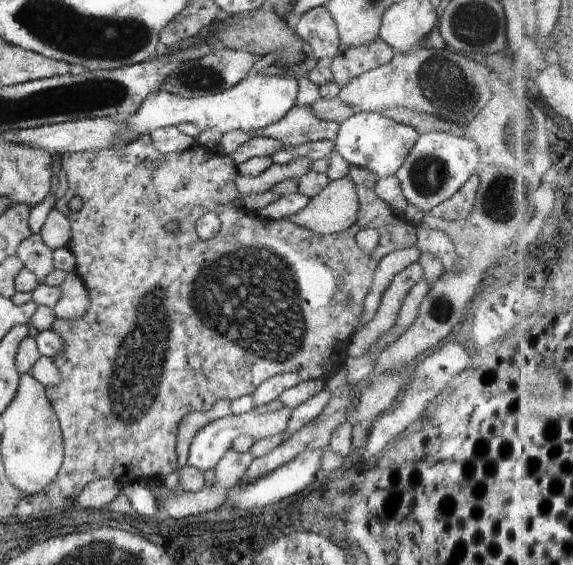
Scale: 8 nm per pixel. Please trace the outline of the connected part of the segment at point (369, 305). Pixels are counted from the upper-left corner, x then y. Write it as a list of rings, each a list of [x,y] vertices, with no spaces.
[[[414,246],[391,252],[380,260],[374,270],[370,290],[364,299],[364,312],[358,318],[360,326],[355,332],[358,332],[362,326],[366,326],[376,316],[384,291],[390,286],[393,278],[407,266],[418,263],[420,255],[421,252],[418,252]]]

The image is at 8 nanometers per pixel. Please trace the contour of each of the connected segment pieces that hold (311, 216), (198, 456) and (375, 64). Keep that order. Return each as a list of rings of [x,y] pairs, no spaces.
[[[344,177],[330,181],[310,202],[296,214],[282,220],[294,222],[318,236],[340,234],[352,228],[358,220],[359,200],[354,184]]]
[[[283,406],[282,410],[278,410],[278,412],[258,413],[253,409],[238,416],[228,415],[221,419],[215,418],[212,424],[204,426],[192,439],[192,444],[189,446],[187,464],[204,473],[218,464],[225,452],[231,448],[232,442],[237,436],[248,435],[257,441],[262,438],[272,437],[280,432],[282,433],[284,428],[288,426],[288,420],[290,420],[292,412],[293,410],[288,410],[288,408]]]
[[[381,39],[375,40],[372,44],[364,44],[360,48],[343,48],[330,64],[333,81],[338,86],[346,86],[360,74],[388,64],[392,58],[392,49]]]

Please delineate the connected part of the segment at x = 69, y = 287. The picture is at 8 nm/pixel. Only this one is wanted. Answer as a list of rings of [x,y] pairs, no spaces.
[[[76,271],[69,272],[59,288],[62,296],[53,308],[58,320],[76,320],[84,316],[90,308],[90,298],[83,280]]]

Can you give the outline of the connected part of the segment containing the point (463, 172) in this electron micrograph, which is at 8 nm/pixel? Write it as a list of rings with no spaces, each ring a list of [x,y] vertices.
[[[429,132],[419,135],[395,177],[407,204],[428,213],[441,202],[452,198],[483,166],[476,142],[450,133]]]

